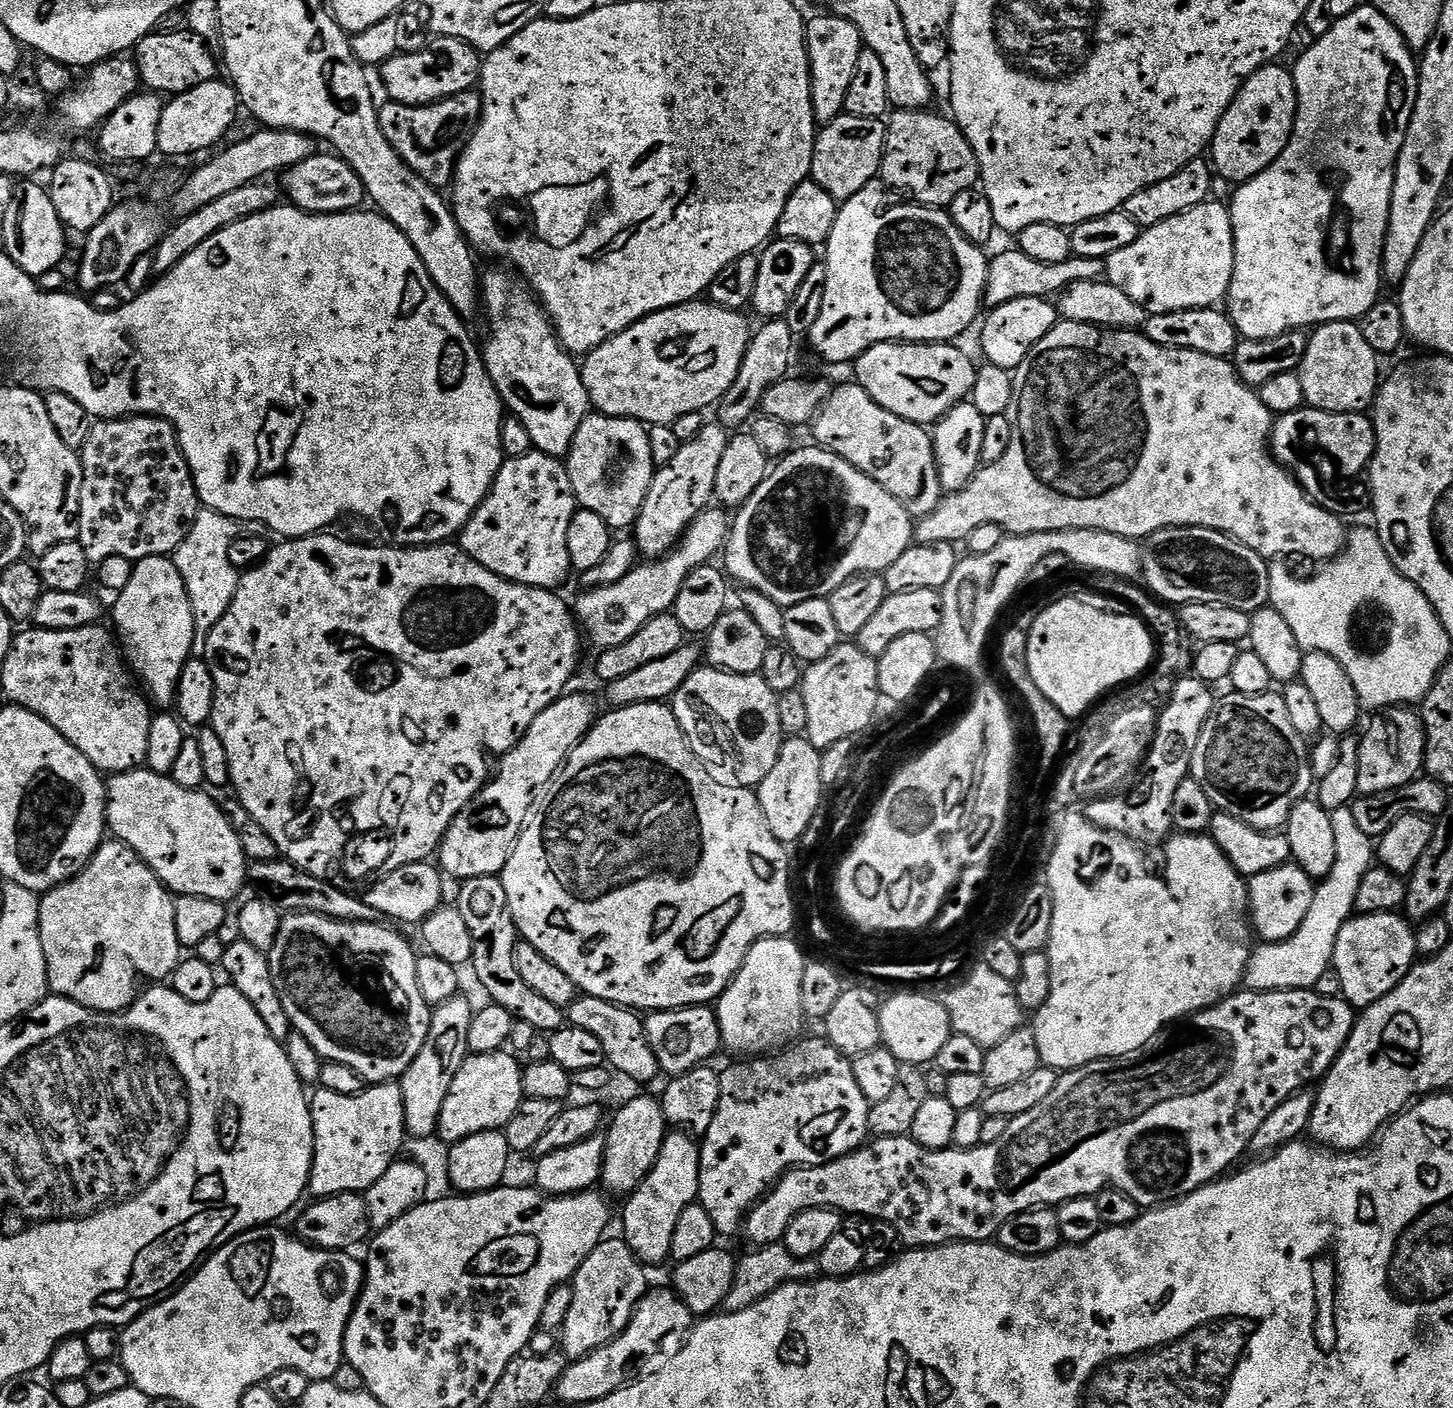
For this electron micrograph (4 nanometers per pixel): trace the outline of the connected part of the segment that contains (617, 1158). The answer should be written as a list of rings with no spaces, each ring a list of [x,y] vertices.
[[[636,1096],[617,1110],[610,1124],[611,1120],[604,1136],[604,1166],[600,1170],[600,1180],[605,1193],[613,1192],[616,1196],[627,1198],[650,1174],[662,1150],[666,1135],[664,1111],[657,1097]]]

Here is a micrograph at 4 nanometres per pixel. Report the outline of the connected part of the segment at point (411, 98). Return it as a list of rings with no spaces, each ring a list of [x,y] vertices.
[[[442,36],[429,48],[417,52],[401,50],[379,65],[380,80],[388,91],[387,99],[397,104],[433,104],[454,94],[471,92],[480,83],[481,53],[472,44],[458,38]]]

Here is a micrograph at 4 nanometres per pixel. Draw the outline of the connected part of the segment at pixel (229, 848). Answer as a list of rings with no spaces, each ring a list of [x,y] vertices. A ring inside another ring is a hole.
[[[147,767],[133,772],[117,772],[107,781],[108,805],[104,808],[106,828],[115,839],[134,850],[152,868],[164,887],[176,896],[197,896],[229,902],[246,888],[249,860],[244,857],[242,842],[230,826],[224,809],[215,804],[204,790],[186,790],[172,780],[171,775],[159,776]]]

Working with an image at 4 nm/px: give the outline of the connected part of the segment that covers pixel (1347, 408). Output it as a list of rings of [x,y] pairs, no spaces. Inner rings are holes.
[[[1335,320],[1319,325],[1308,337],[1306,354],[1298,369],[1307,407],[1327,412],[1367,413],[1375,405],[1382,383],[1379,363],[1376,352],[1362,338],[1359,323]]]

